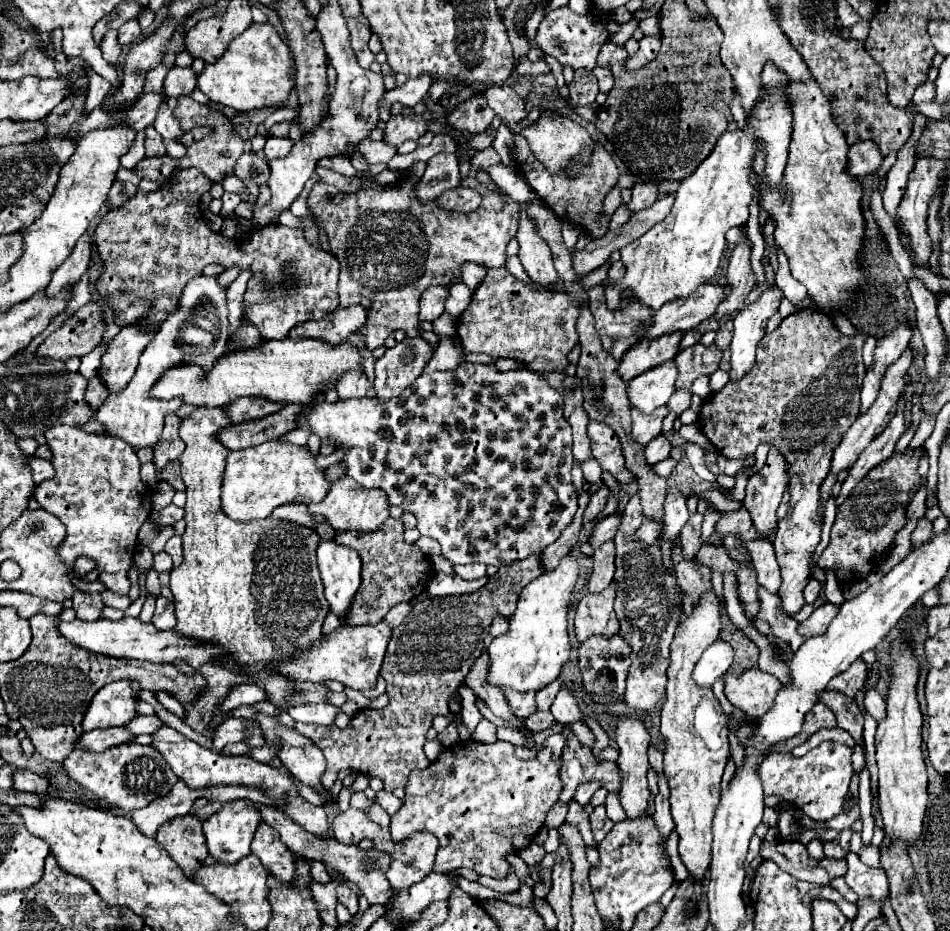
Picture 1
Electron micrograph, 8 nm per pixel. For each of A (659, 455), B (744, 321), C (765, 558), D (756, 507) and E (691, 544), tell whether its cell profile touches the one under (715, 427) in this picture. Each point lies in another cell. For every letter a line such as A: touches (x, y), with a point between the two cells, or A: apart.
A: apart
B: touches (754, 360)
C: touches (778, 564)
D: touches (784, 461)
E: apart

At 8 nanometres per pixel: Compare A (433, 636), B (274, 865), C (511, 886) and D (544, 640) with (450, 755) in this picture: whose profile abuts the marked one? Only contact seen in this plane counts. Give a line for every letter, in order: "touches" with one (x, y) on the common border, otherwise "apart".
A: touches (414, 770)
B: apart
C: touches (496, 876)
D: apart

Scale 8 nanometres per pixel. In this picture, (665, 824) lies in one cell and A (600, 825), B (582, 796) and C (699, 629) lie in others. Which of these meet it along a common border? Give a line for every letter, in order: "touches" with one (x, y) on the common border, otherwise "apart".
A: apart
B: apart
C: touches (668, 800)

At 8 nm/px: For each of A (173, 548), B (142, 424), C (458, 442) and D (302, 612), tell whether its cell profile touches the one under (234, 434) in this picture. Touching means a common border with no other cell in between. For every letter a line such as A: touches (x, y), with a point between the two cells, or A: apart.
A: apart
B: apart
C: touches (298, 415)
D: touches (219, 439)

